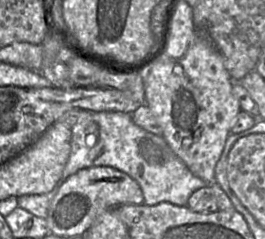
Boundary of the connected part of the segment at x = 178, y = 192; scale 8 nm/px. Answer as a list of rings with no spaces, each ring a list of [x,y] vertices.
[[[80,110],[80,119],[71,127],[71,132],[71,153],[60,182],[50,192],[18,197],[18,207],[37,217],[46,218],[60,185],[77,171],[94,166],[110,166],[128,174],[140,185],[144,195],[143,204],[148,206],[159,203],[187,206],[190,196],[207,186],[204,180],[188,169],[161,134],[137,126],[130,113]]]

